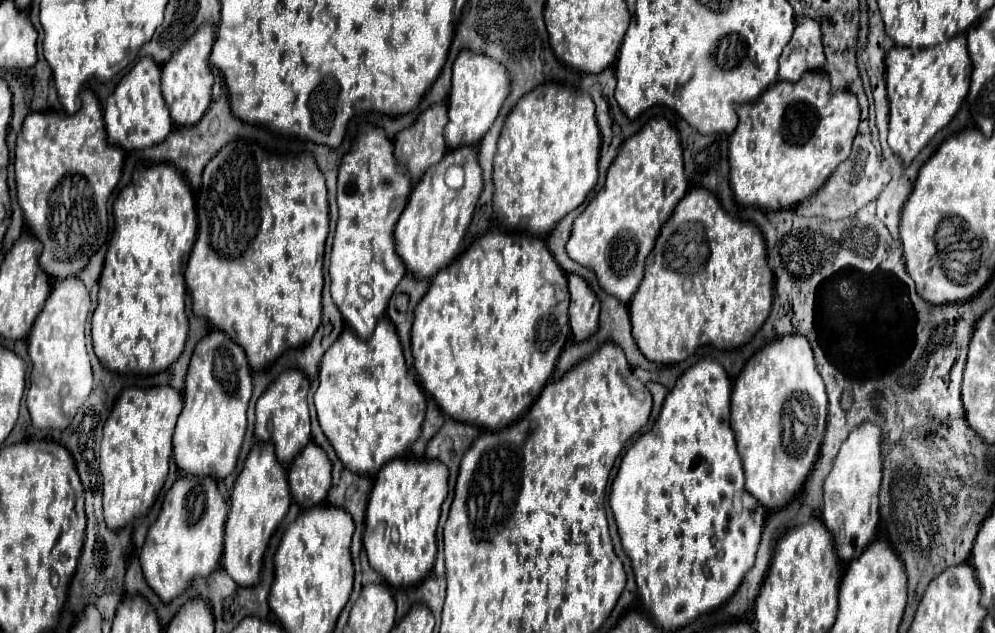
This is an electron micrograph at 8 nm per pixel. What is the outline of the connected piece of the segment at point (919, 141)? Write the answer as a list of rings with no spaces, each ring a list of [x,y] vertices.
[[[954,35],[938,49],[910,49],[896,45],[886,57],[886,83],[890,99],[890,149],[904,161],[912,163],[926,143],[946,127],[958,113],[968,95],[972,63],[966,51],[966,35]]]

